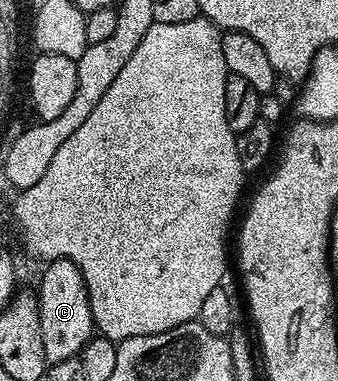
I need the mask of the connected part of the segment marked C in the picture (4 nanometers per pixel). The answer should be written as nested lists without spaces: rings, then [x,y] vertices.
[[[65,257],[47,262],[37,290],[42,345],[50,365],[73,360],[94,335],[95,325],[90,311],[89,291],[81,269]]]

